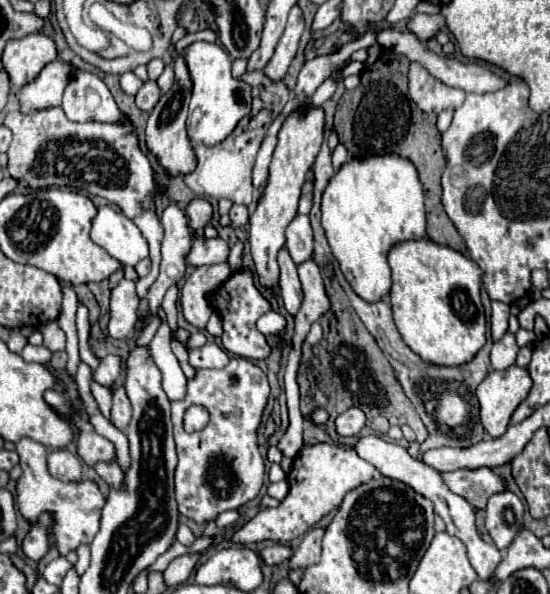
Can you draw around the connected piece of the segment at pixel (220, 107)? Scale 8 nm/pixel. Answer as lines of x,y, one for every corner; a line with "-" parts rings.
194,42
186,48
184,52
184,60
192,78
192,100
190,100
190,114
188,114
188,136
192,140
200,140
206,146
214,146
218,142
222,142
238,124
240,118
244,118
250,112
250,104
252,104
252,96
250,96
250,86
242,80
236,80
230,72
232,68
232,60
226,54
226,50
218,44
210,44
210,42

